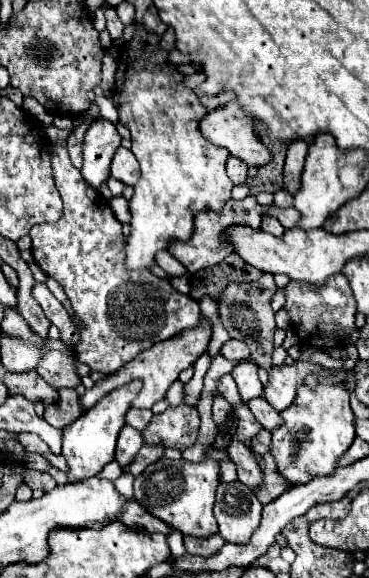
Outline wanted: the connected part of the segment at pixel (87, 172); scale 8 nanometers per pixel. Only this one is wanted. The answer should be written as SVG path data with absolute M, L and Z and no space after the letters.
M99 117L91 123L83 143L81 175L93 189L101 189L101 185L109 179L109 163L119 145L121 137L111 121Z

